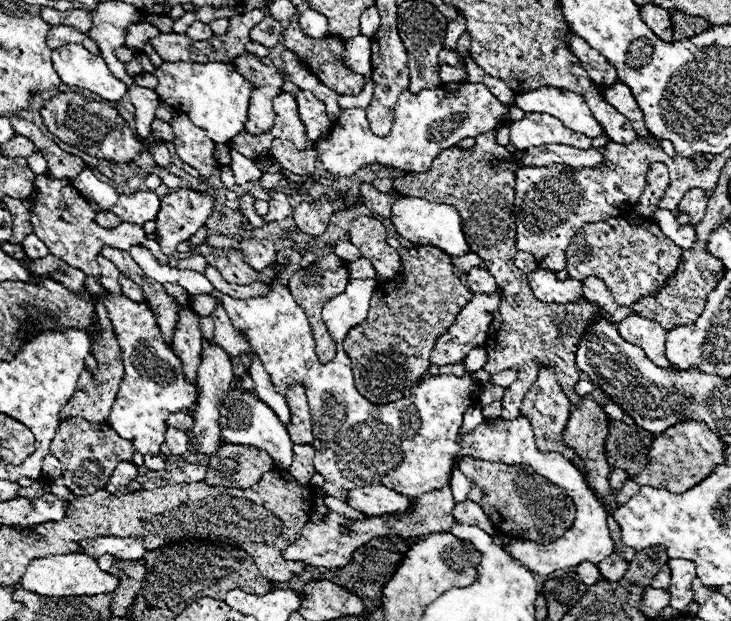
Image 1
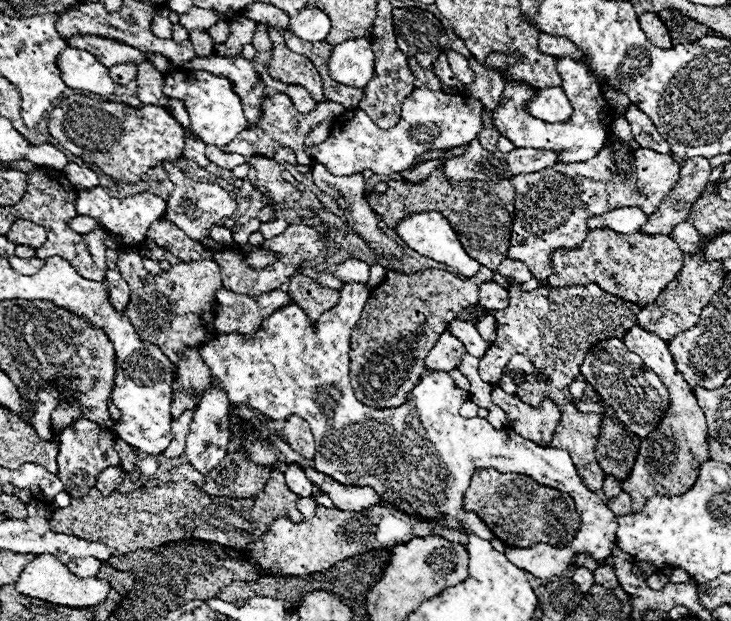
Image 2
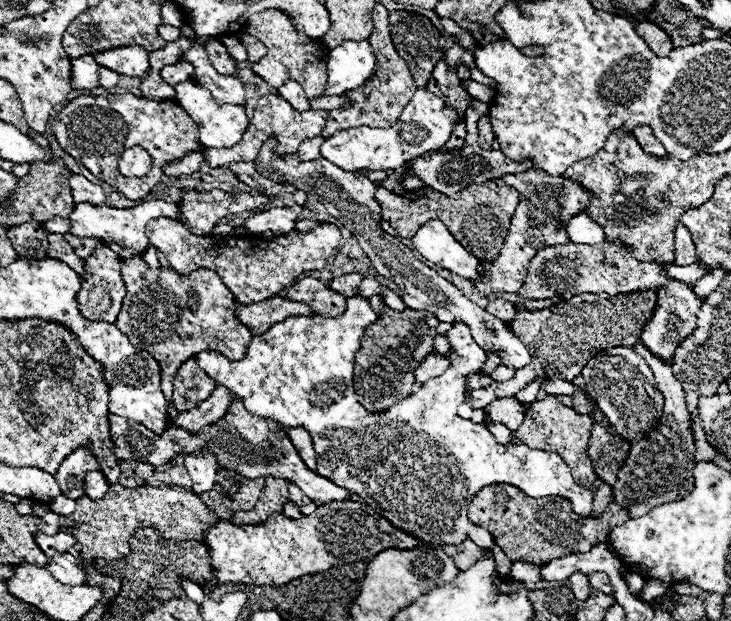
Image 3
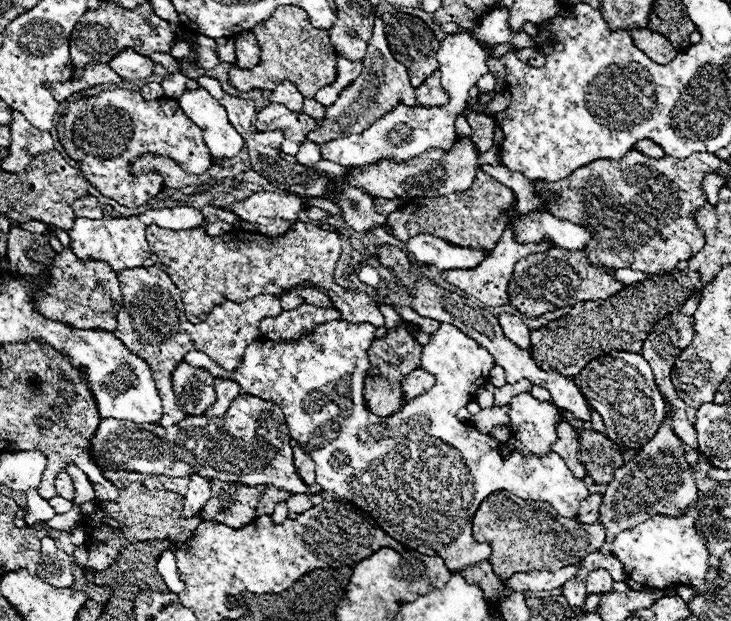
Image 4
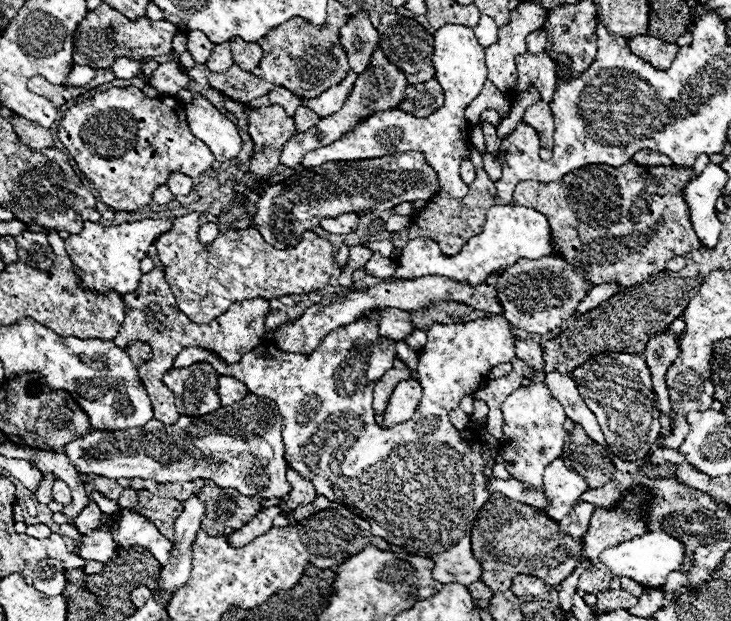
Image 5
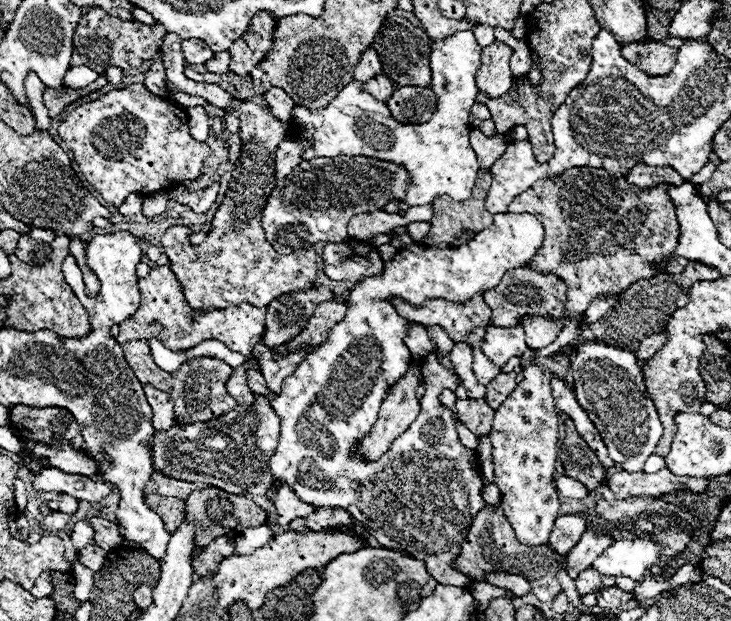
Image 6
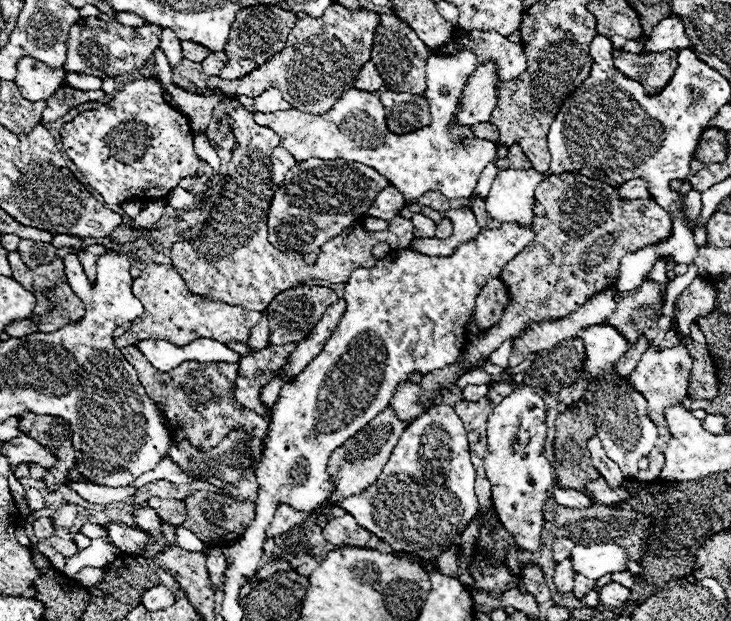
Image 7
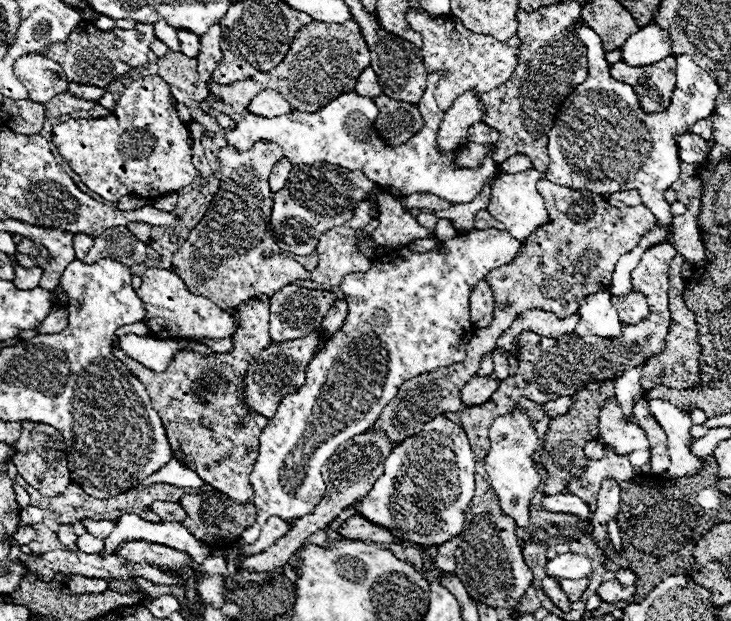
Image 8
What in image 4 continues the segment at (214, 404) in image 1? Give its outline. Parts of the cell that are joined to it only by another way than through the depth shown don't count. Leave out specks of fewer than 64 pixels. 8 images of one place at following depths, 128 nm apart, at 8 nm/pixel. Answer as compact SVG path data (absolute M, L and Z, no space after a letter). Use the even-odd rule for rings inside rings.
M190 476L190 488L184 496L184 510L182 510L182 518L192 518L198 512L202 512L204 504L210 498L210 488L208 488L208 478L202 476Z

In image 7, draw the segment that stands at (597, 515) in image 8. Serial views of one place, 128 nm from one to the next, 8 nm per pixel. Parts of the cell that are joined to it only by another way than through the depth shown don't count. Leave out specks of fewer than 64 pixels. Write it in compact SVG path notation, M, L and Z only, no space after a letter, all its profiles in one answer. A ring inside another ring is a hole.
M592 436L592 438L588 440L588 452L590 452L590 456L592 456L592 464L596 466L596 470L600 472L600 476L608 482L608 486L610 486L610 488L618 488L625 480L625 477L618 464L614 464L614 462L606 456L606 452L604 452L598 436Z

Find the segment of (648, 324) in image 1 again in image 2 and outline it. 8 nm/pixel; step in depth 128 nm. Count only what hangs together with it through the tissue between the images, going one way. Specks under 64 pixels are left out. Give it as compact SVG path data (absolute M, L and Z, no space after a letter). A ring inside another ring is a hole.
M634 326L632 330L628 330L628 334L622 340L626 344L628 350L632 350L634 354L638 354L644 362L646 368L650 368L652 372L656 372L660 376L660 380L664 382L664 386L670 392L670 406L666 410L666 414L662 416L658 428L654 428L638 446L638 456L636 456L636 464L632 466L632 472L626 480L622 480L620 488L622 492L630 494L632 498L632 510L640 512L644 508L644 504L648 502L648 498L652 496L680 496L686 494L696 478L698 478L698 470L700 464L704 464L708 460L708 448L706 448L706 438L708 438L708 430L706 430L706 418L696 402L694 392L688 388L688 382L684 380L684 376L676 370L674 358L668 350L668 344L664 344L664 340L660 340L658 336L652 336L650 332L644 332L644 328Z

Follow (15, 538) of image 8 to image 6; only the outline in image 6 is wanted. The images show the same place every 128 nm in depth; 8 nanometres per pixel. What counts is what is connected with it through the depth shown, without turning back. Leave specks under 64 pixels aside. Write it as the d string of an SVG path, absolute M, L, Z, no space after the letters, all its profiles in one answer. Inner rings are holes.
M52 512L50 516L46 516L46 518L40 522L40 530L42 530L42 532L58 532L58 530L62 530L62 528L68 524L68 520L70 520L68 514Z

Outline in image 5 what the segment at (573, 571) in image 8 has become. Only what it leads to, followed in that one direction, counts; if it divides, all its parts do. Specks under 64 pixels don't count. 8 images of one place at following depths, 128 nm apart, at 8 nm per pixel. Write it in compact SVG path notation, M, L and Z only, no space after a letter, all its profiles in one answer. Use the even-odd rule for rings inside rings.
M648 532L648 534L634 536L632 540L620 542L618 546L604 550L598 556L598 560L602 564L606 564L620 578L626 576L626 578L636 580L642 586L660 588L666 582L668 572L680 570L680 566L684 562L684 546L676 538L670 538L666 532Z

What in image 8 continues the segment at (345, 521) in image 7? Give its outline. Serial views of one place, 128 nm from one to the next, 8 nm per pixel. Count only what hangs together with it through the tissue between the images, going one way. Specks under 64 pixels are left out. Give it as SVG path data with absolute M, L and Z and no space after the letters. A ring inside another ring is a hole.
M352 516L344 526L340 528L340 534L350 540L372 540L372 542L388 542L388 544L402 544L402 540L396 540L396 536L386 530L384 526L376 526L364 516Z

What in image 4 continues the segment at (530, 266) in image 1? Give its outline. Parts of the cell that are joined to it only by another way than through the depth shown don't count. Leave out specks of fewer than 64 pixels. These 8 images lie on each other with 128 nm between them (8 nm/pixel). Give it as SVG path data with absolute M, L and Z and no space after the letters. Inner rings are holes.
M400 326L398 330L390 330L386 338L376 338L368 350L370 362L372 362L372 372L366 378L366 404L368 408L380 416L386 418L390 414L394 414L400 404L402 404L402 380L404 376L408 376L410 372L414 372L420 366L420 354L422 354L422 346L416 344L410 336L406 326Z

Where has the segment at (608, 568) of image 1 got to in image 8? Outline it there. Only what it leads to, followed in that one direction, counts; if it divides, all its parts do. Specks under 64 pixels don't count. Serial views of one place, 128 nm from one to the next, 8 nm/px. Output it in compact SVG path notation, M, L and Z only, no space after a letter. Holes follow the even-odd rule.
M558 580L560 588L564 590L564 594L568 596L570 602L576 602L580 600L580 596L584 594L584 590L588 588L588 580Z

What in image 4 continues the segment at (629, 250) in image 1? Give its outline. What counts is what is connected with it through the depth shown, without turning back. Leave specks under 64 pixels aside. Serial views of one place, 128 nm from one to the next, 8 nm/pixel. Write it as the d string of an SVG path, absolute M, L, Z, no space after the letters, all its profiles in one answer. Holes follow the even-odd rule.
M550 248L546 252L536 252L520 258L514 266L510 284L508 284L508 300L514 310L528 318L538 318L546 312L554 312L558 308L576 306L578 302L588 300L606 300L608 296L620 292L624 286L614 280L614 272L602 272L590 264L584 250L562 252L558 248Z

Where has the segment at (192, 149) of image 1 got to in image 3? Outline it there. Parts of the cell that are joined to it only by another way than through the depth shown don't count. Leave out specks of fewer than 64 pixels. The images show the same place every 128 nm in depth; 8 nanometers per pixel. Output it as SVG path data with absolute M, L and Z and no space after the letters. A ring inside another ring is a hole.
M192 152L186 158L171 161L162 167L162 172L168 178L180 178L180 176L190 176L200 170L200 164L204 162L202 152Z

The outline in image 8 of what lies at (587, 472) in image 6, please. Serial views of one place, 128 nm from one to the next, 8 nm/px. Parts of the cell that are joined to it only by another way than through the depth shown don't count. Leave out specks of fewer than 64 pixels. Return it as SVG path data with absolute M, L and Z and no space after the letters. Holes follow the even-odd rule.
M606 380L596 390L584 388L580 394L572 398L572 406L566 414L560 414L550 420L548 432L544 436L544 446L540 452L540 464L548 474L544 484L544 494L566 492L568 480L572 480L572 476L578 476L584 470L584 464L588 464L588 458L584 456L584 444L588 440L598 438L598 416L600 416L600 408L608 398L614 398L614 380Z

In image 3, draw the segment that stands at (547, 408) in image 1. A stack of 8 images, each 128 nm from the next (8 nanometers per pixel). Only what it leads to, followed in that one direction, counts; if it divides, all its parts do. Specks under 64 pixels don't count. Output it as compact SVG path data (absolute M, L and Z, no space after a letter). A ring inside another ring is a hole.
M502 398L486 406L486 410L492 422L504 424L510 432L516 432L522 426L522 404L516 398Z

